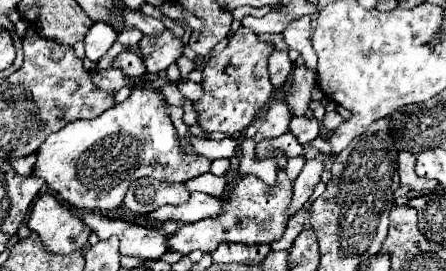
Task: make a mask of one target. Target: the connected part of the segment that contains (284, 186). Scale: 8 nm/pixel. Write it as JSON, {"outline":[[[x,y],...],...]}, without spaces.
{"outline":[[[286,169],[278,171],[276,185],[268,185],[256,175],[240,177],[228,195],[222,199],[222,211],[218,217],[200,219],[190,225],[182,225],[170,239],[168,245],[172,251],[188,255],[190,251],[200,249],[202,253],[210,253],[218,241],[242,243],[242,245],[262,245],[280,241],[286,231],[286,221],[290,217],[290,199],[292,199],[292,179],[286,175]]]}

